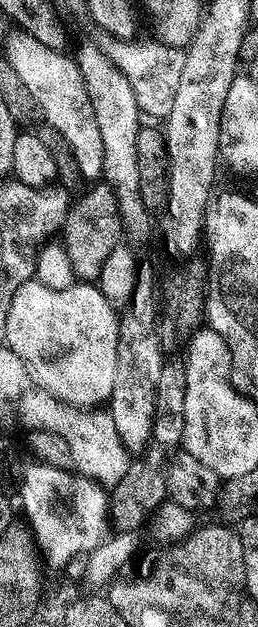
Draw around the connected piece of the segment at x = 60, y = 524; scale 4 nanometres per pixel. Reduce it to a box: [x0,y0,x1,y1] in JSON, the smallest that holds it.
[19,462,113,569]

